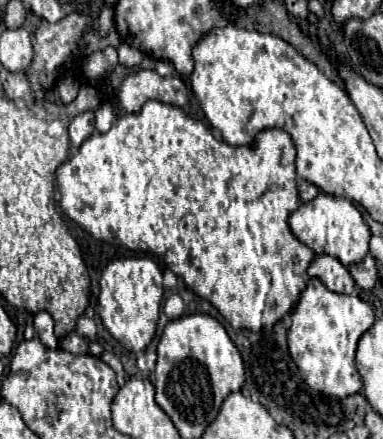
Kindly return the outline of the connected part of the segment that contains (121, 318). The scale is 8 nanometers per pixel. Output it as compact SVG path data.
M122 258L110 262L100 278L100 318L106 330L128 350L147 348L156 334L156 324L164 300L162 268L152 258Z

